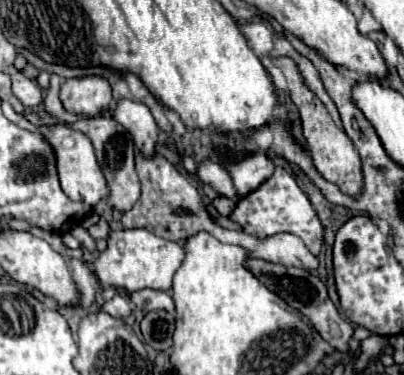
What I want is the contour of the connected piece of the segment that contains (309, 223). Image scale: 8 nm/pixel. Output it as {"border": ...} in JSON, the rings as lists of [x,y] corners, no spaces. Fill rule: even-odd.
{"border":[[[276,166],[272,172],[272,178],[262,182],[254,192],[246,194],[238,200],[232,214],[228,216],[232,222],[236,222],[246,234],[252,234],[256,238],[270,238],[278,232],[290,232],[302,238],[302,242],[308,246],[308,250],[318,256],[320,248],[324,244],[324,224],[320,222],[312,202],[304,194],[304,190],[298,186],[294,176],[286,172],[282,166]]]}

